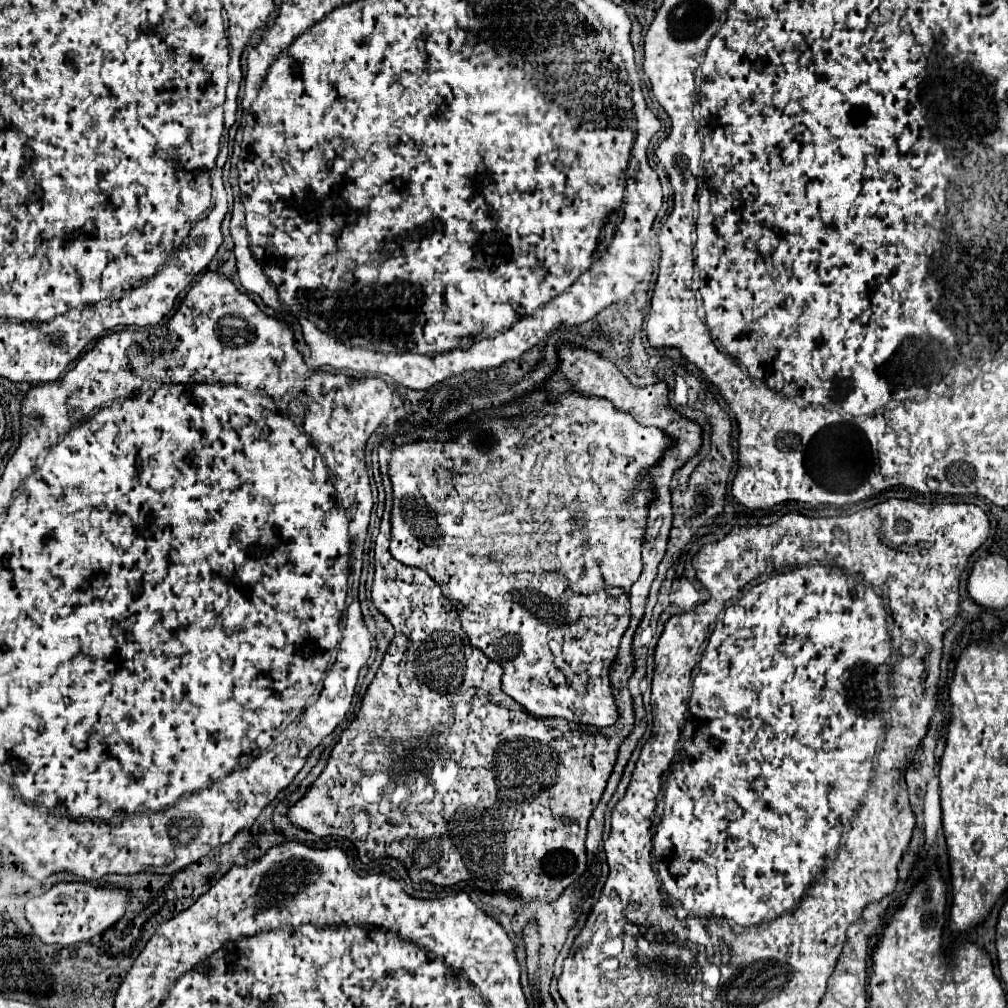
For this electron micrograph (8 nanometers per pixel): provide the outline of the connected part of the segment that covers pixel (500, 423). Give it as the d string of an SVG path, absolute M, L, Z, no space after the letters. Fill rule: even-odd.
M568 394L562 396L558 402L548 404L542 412L528 414L522 420L522 424L510 424L498 418L486 418L464 430L456 442L414 442L414 444L404 444L392 452L392 458L388 462L390 466L388 474L394 488L390 554L406 566L416 566L428 572L438 582L444 596L456 606L460 614L462 630L466 632L470 644L474 648L480 648L490 660L502 666L504 670L502 692L514 698L536 718L564 718L572 722L592 724L598 728L612 726L618 718L616 704L612 700L612 692L608 686L608 668L610 662L616 658L620 638L628 626L631 608L630 589L638 580L638 574L642 572L640 544L646 528L646 506L652 500L650 492L638 490L636 478L642 468L650 468L662 456L662 450L670 446L670 442L672 440L668 440L662 434L662 430L640 426L628 414L612 408L608 400ZM583 562L584 572L580 568ZM562 568L564 568L564 576L568 578L558 578L558 570Z

